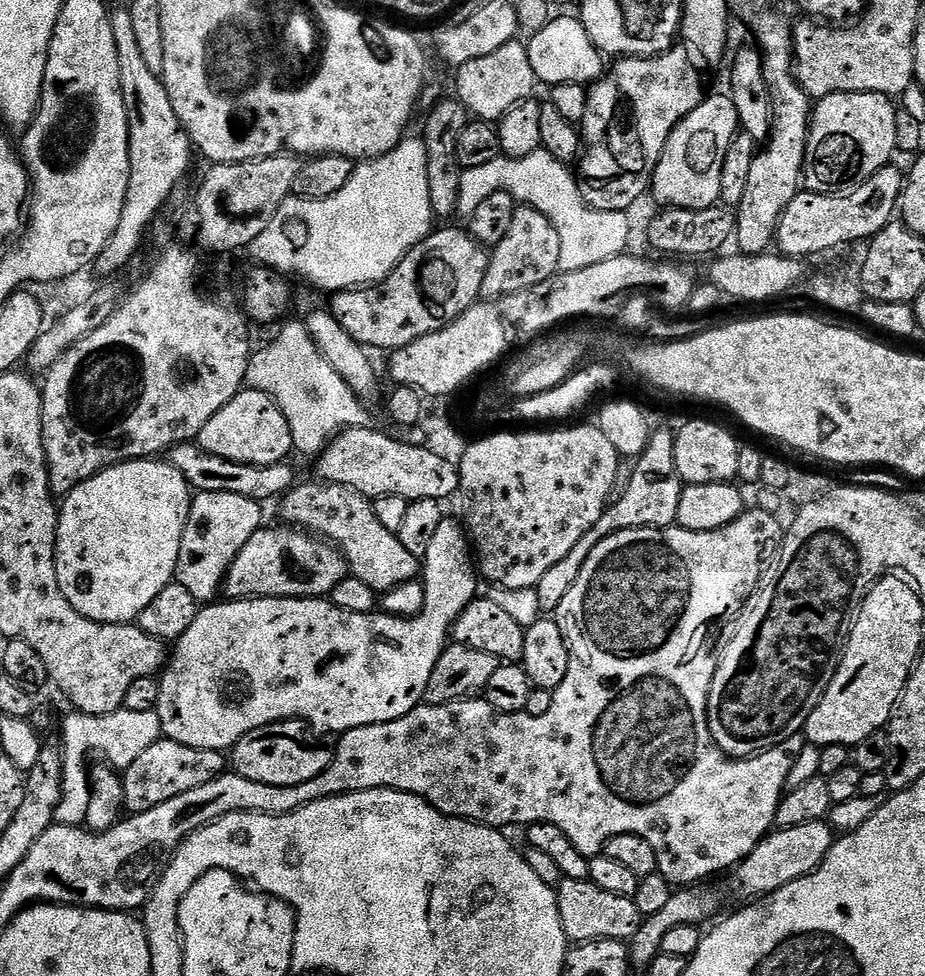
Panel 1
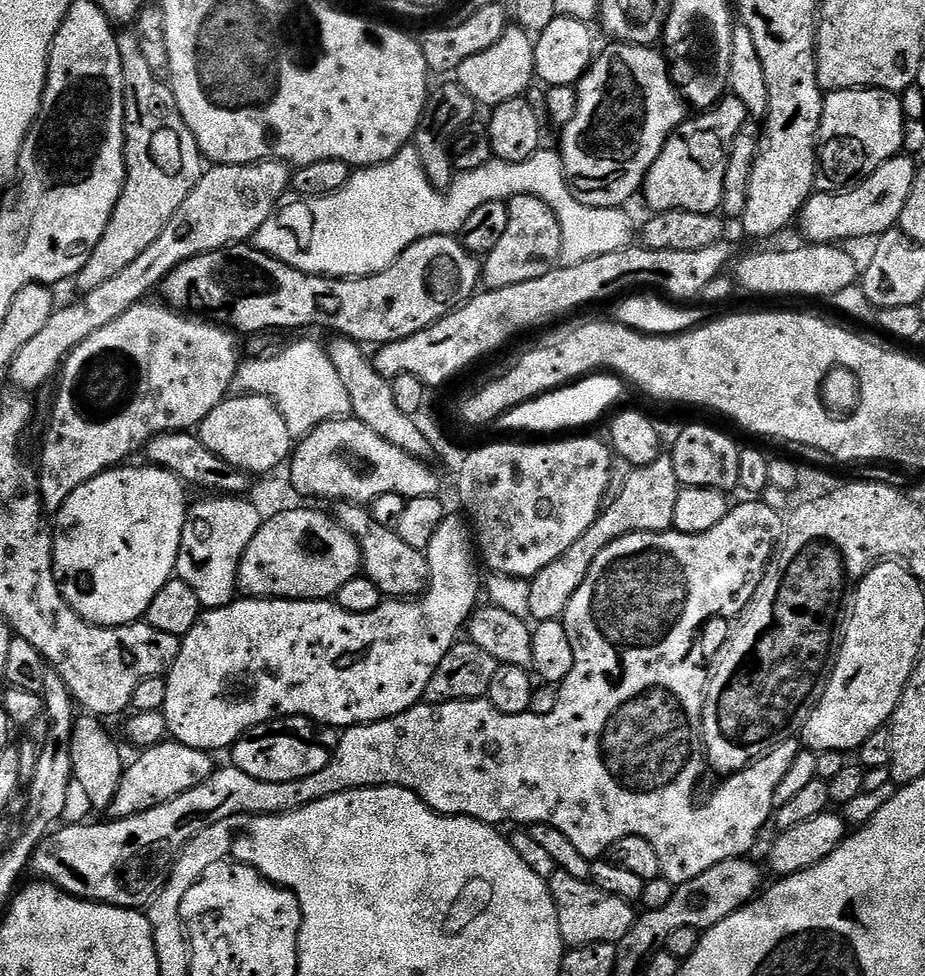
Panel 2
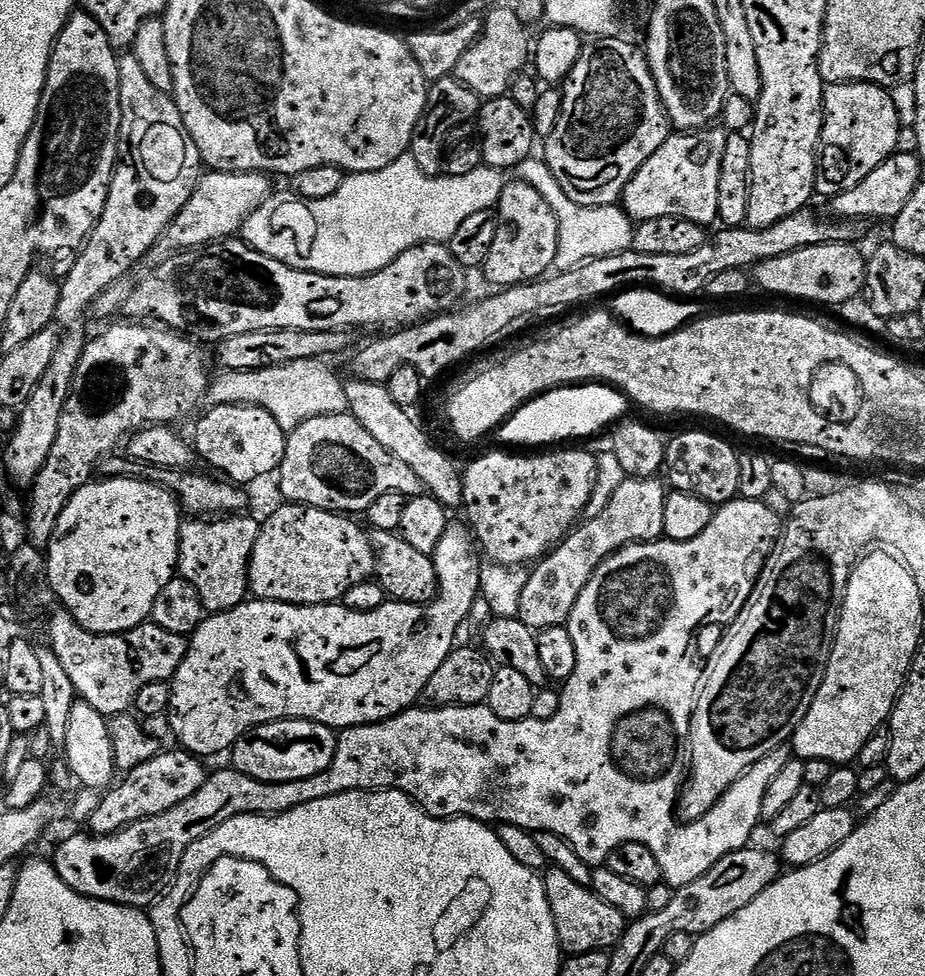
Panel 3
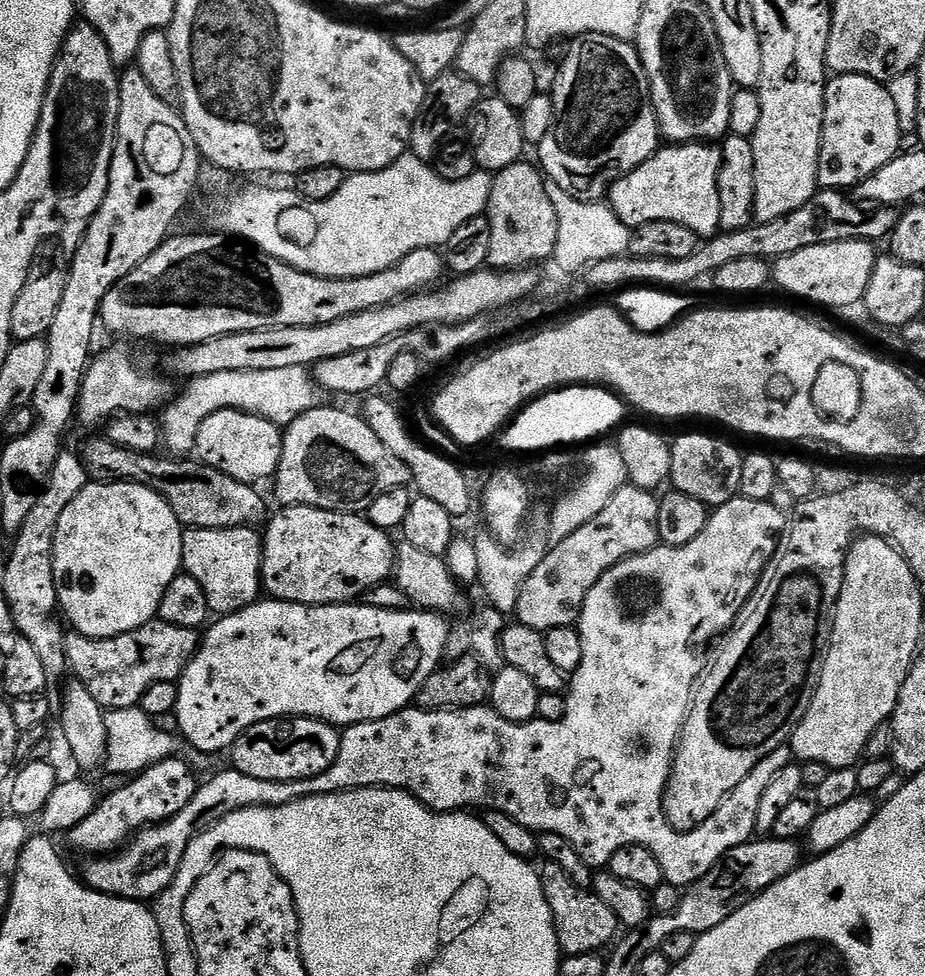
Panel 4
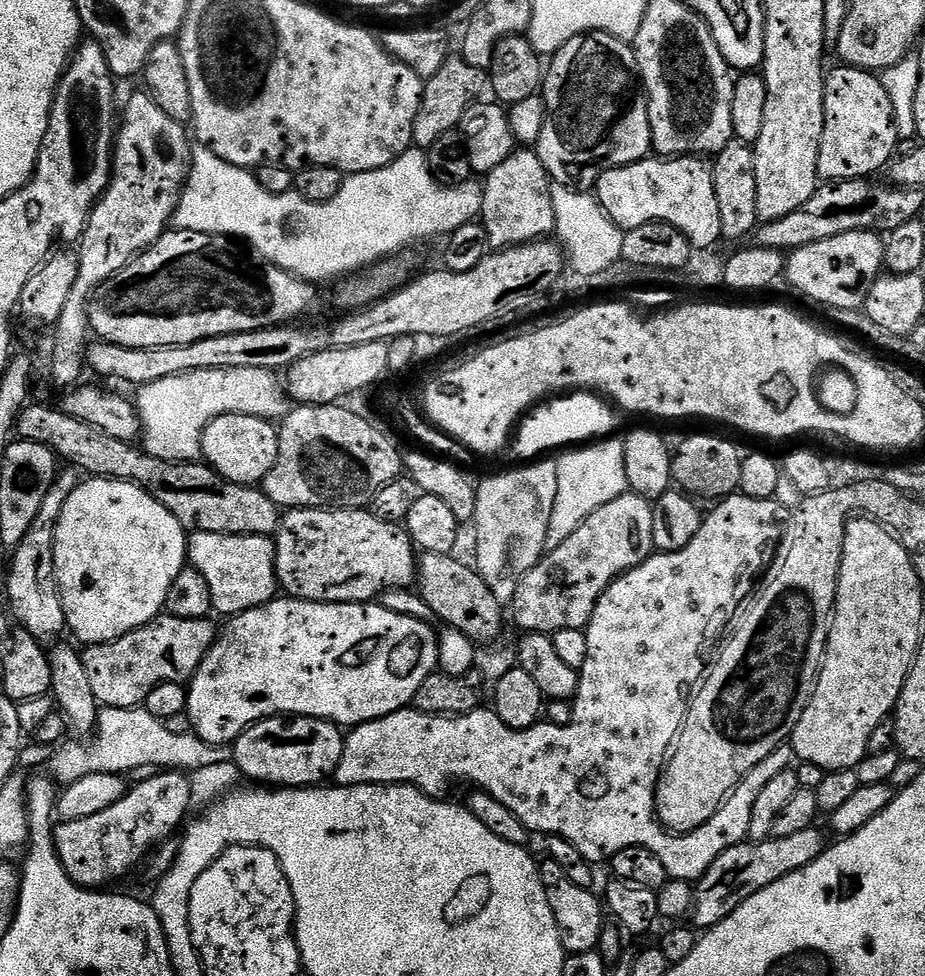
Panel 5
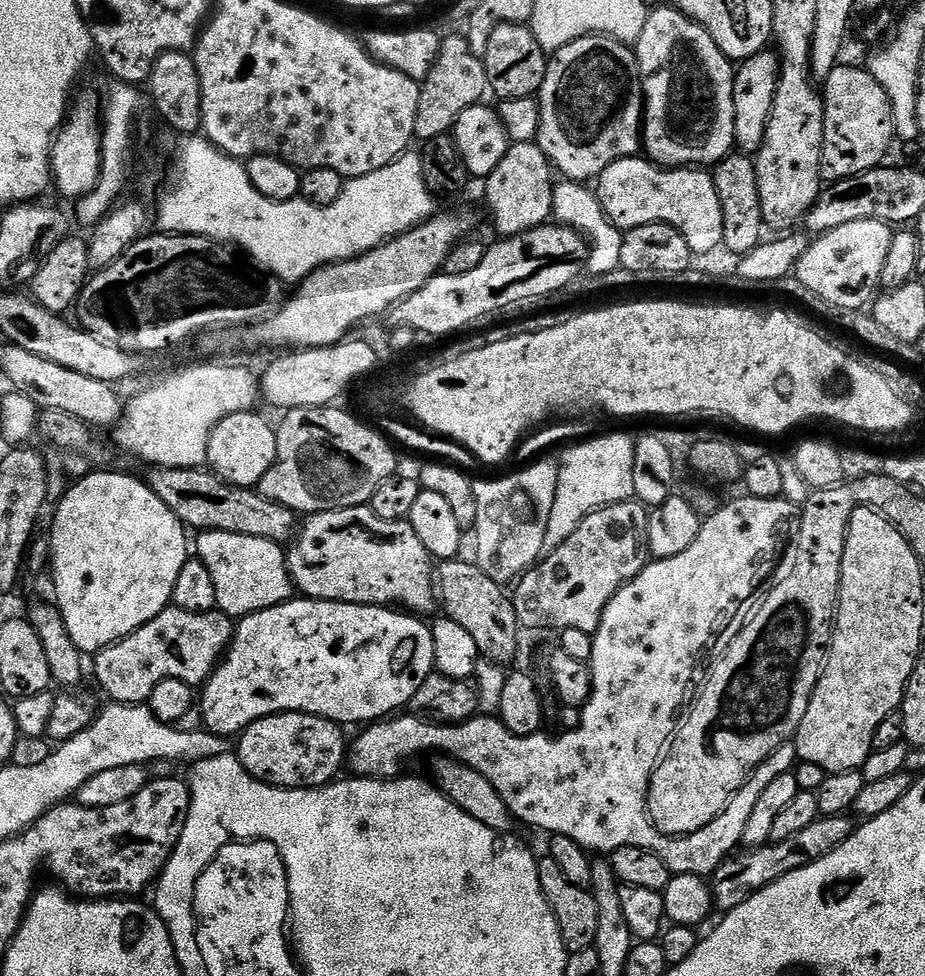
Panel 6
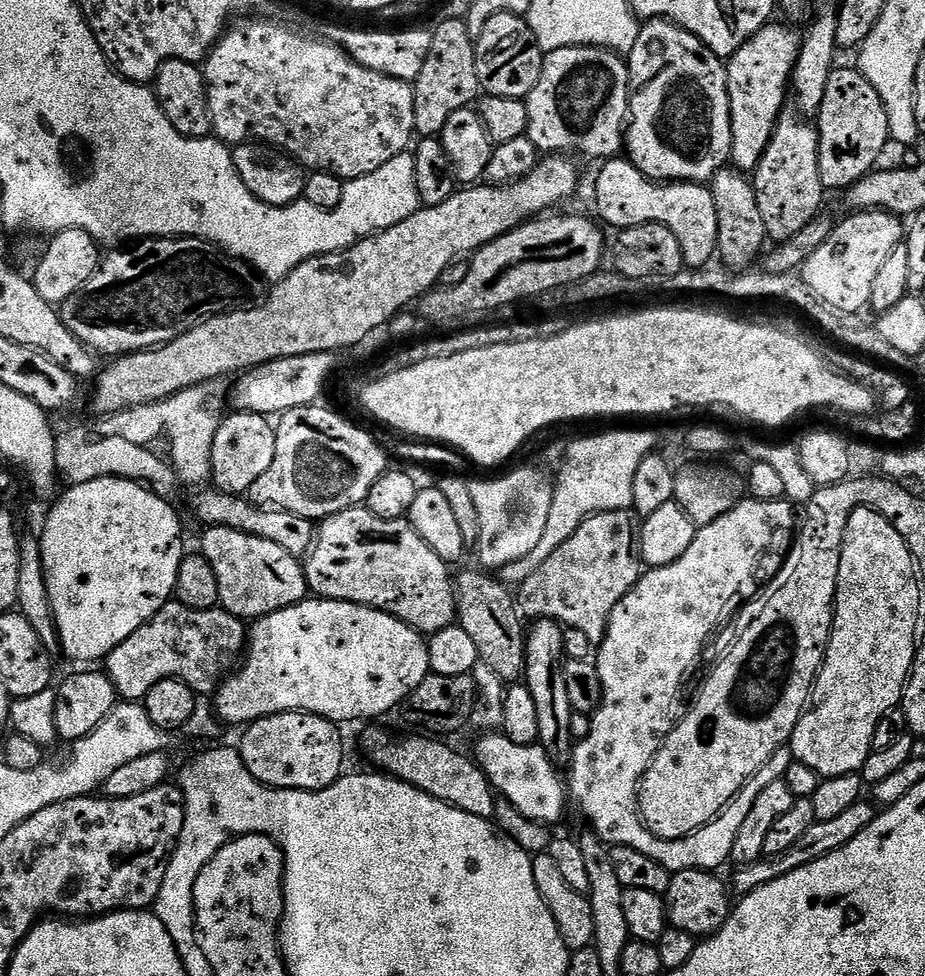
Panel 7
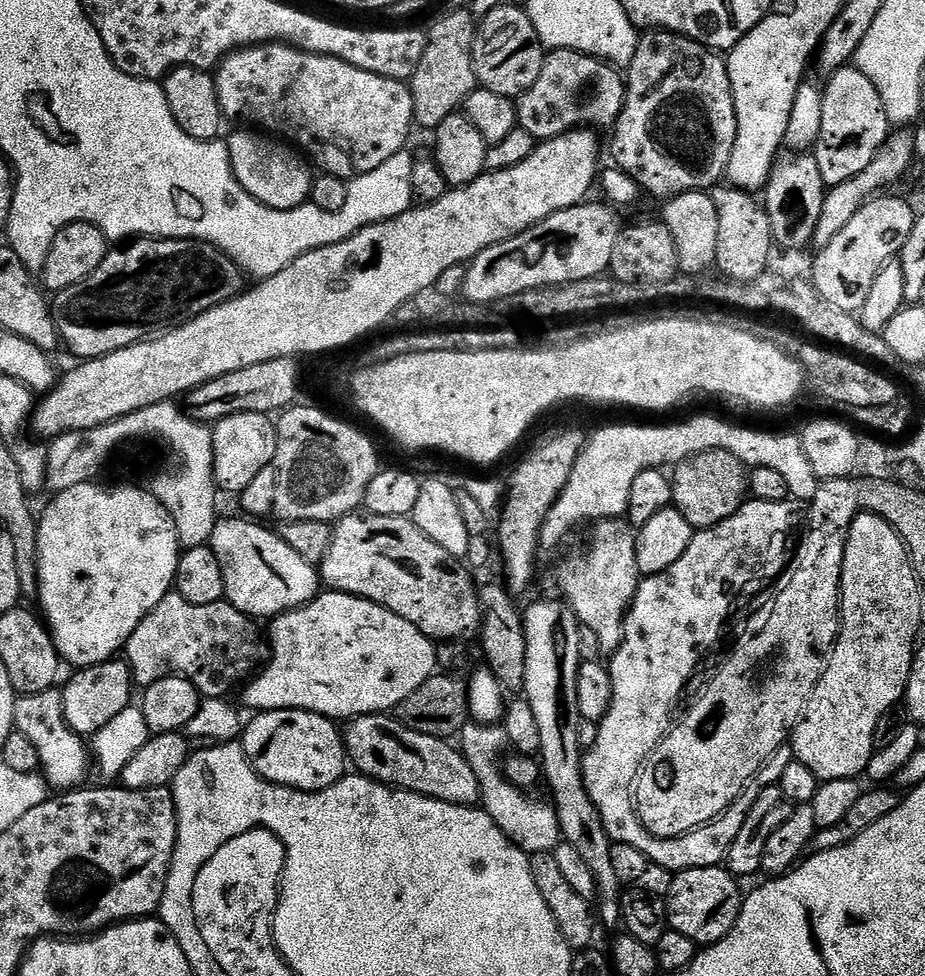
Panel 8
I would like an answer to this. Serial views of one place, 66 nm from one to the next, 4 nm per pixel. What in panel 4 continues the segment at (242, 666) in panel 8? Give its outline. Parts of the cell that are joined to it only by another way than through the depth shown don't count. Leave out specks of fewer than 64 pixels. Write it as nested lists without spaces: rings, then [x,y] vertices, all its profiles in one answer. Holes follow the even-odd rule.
[[[159,618],[133,632],[95,640],[79,634],[65,635],[66,658],[71,675],[80,680],[106,710],[135,708],[140,699],[158,682],[179,681],[194,658],[202,639],[195,628],[170,626]]]

